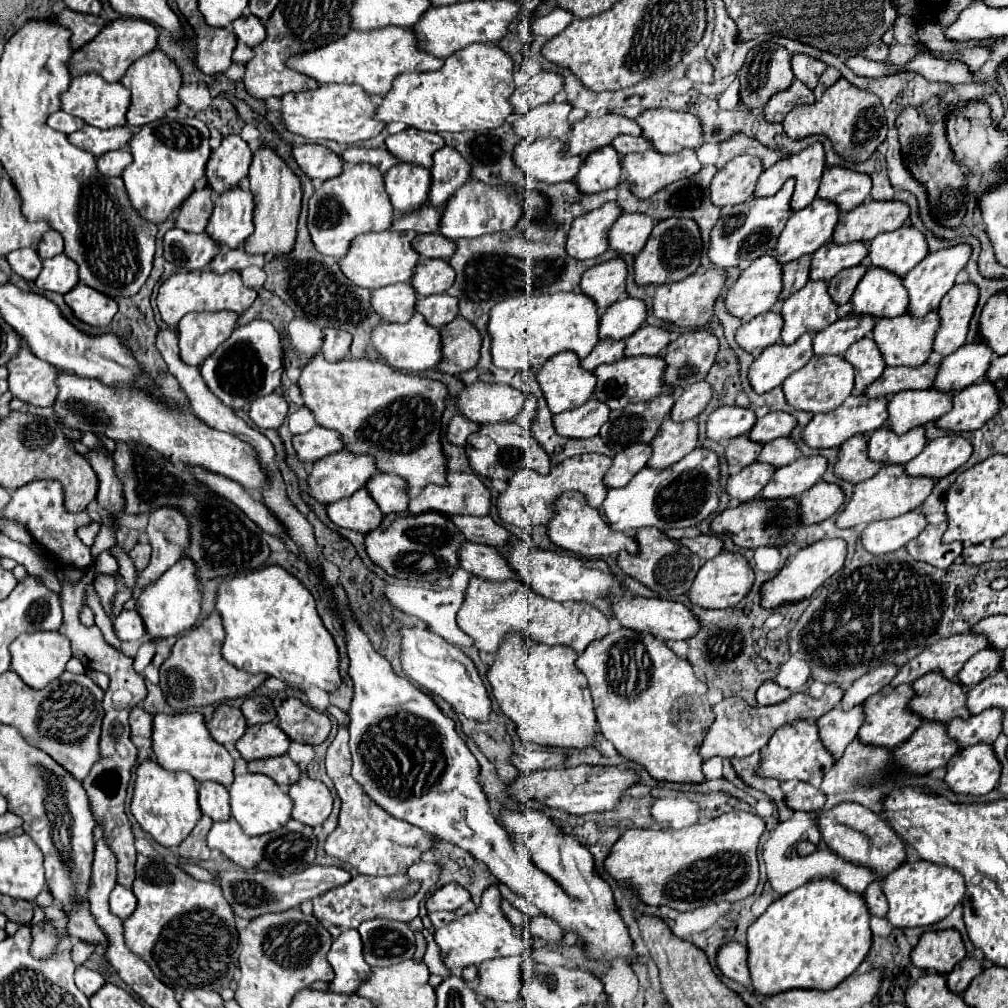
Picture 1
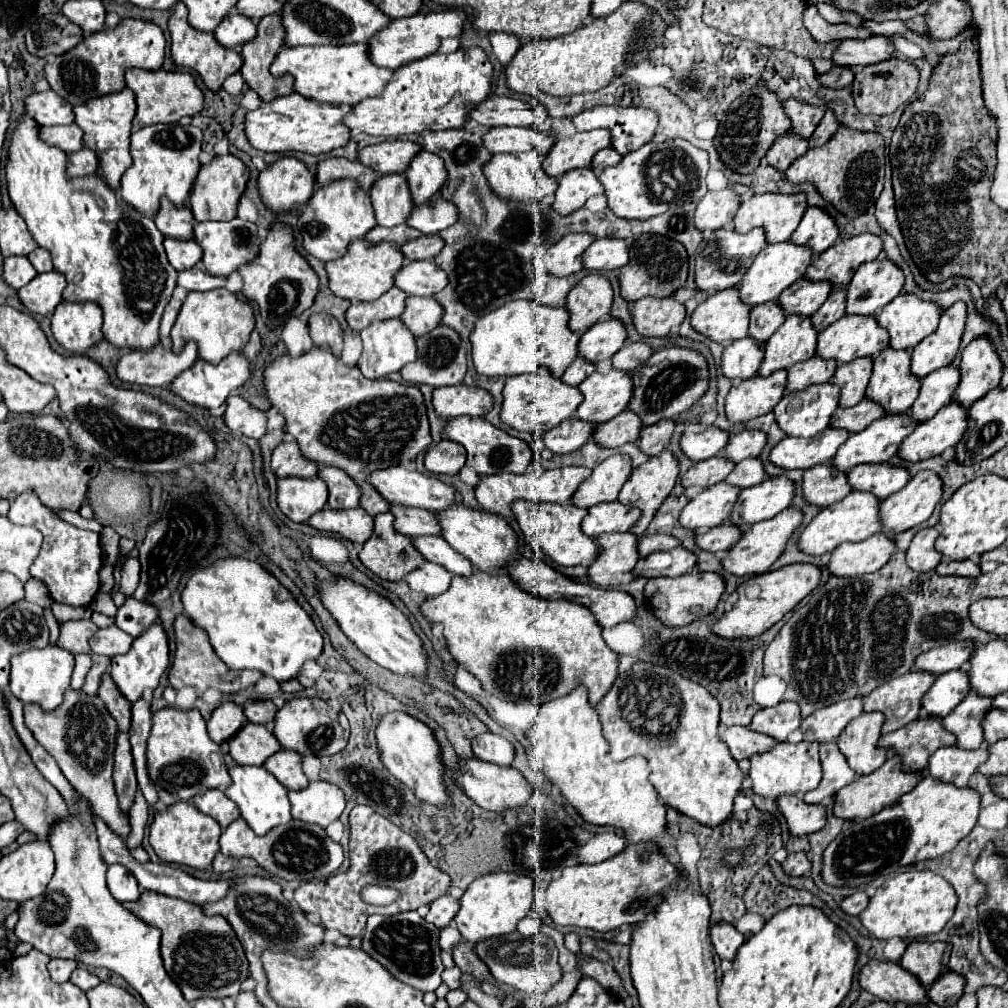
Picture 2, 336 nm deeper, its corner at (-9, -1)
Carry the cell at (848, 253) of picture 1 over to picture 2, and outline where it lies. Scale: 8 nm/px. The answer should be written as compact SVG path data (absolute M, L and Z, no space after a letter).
M806 277L794 281L778 299L786 315L812 315L832 293L830 281L808 281Z

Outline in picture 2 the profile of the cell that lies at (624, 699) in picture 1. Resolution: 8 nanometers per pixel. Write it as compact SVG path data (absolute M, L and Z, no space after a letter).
M634 661L626 675L618 675L610 693L594 707L600 717L602 733L610 743L610 755L614 761L622 761L632 755L644 755L650 763L650 781L658 791L664 805L678 809L694 821L714 827L720 825L732 813L732 799L740 791L742 771L730 757L726 745L718 739L720 705L718 699L696 681L674 673L670 667L648 665L646 661Z

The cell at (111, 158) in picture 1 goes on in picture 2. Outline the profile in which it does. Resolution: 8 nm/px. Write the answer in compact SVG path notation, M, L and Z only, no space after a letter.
M80 149L78 153L68 155L68 175L70 177L94 175L94 169L98 169L98 155L90 153L90 149Z

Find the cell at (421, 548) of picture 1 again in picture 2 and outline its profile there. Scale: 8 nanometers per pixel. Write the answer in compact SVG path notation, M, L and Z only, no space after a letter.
M382 513L382 515L374 517L374 533L364 543L364 547L360 551L360 561L364 563L364 567L368 567L372 573L376 573L380 579L386 579L386 581L402 581L408 573L418 569L418 565L426 563L422 553L418 553L418 549L414 549L412 539L394 529L392 513Z

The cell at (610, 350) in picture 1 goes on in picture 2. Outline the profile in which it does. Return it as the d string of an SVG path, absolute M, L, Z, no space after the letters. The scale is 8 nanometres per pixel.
M578 357L562 375L562 381L568 385L580 385L580 381L584 381L588 375L592 375L596 371L596 365L586 361L584 357Z

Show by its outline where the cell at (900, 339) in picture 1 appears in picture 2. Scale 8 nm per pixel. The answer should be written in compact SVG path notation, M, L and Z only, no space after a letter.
M886 347L874 359L874 371L866 397L878 401L886 413L906 413L920 389L920 377L910 371L912 353L908 349Z

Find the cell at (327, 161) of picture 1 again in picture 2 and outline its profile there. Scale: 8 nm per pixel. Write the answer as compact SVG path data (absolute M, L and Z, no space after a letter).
M282 157L260 173L258 187L270 209L298 209L314 193L314 171L296 157Z

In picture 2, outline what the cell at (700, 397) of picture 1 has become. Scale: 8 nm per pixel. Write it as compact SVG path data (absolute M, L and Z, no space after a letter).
M662 419L662 421L654 423L654 425L644 427L642 433L640 433L638 447L646 455L658 455L670 443L670 437L674 433L674 427L676 427L676 421L674 419Z

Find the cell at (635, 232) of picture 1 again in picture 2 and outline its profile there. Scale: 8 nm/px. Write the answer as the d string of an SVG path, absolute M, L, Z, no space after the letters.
M616 237L596 239L584 251L584 267L590 271L616 271L628 261L630 245Z

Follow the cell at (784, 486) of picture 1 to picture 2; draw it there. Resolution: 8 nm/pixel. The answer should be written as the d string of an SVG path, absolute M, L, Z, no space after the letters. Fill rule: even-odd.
M770 477L754 487L742 489L736 507L740 509L740 521L736 525L752 525L764 519L772 519L794 499L794 481L788 477ZM742 499L742 507L740 507Z

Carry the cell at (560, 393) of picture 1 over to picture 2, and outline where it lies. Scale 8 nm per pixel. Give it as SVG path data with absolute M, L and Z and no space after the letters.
M540 367L535 374L523 374L506 379L506 385L502 391L503 404L500 419L506 425L514 427L516 431L546 433L566 417L574 415L578 405L582 403L582 393L578 387L566 385L558 377L550 377L550 372L544 368L546 367Z

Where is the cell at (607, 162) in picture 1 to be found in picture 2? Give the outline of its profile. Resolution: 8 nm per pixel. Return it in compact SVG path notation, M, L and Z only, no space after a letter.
M592 167L572 169L570 173L564 173L558 179L558 191L556 191L556 199L554 199L552 207L558 213L568 215L568 213L584 207L584 203L592 195L602 195L602 193L604 193L602 183L598 181Z

